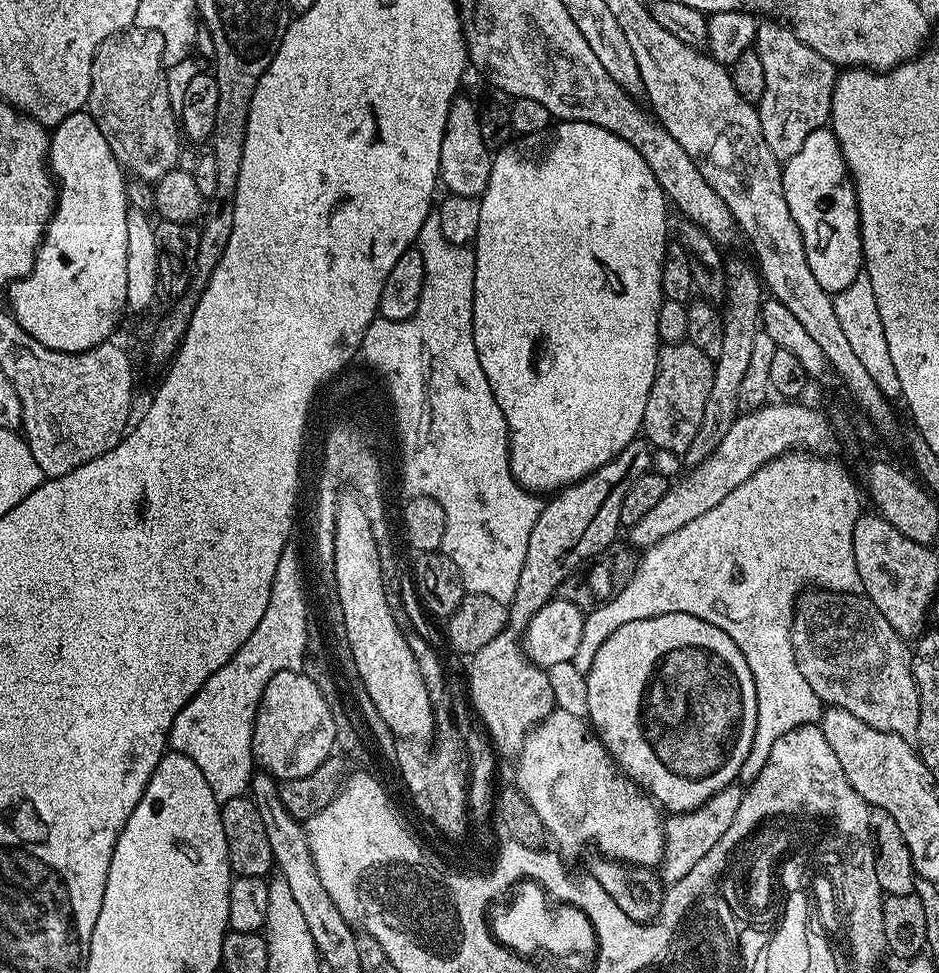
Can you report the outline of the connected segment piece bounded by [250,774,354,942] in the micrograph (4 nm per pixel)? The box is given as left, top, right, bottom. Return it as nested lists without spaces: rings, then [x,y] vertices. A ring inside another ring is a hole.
[[[267,774],[253,775],[250,797],[257,804],[258,813],[261,814],[263,825],[266,826],[275,867],[278,872],[280,868],[279,875],[290,886],[290,892],[294,894],[294,902],[298,902],[298,908],[302,910],[302,916],[306,918],[306,924],[310,926],[310,936],[317,942],[348,939],[351,941],[354,929],[346,918],[342,918],[342,914],[338,910],[338,906],[334,906],[330,894],[326,894],[312,861],[305,825],[301,821],[295,820],[286,810],[286,806],[282,806],[277,781]]]

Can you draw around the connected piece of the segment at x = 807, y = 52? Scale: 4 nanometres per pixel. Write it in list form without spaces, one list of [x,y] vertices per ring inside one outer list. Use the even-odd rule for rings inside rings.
[[[761,23],[756,30],[754,49],[762,60],[765,74],[765,90],[762,91],[762,96],[758,101],[762,138],[766,138],[766,146],[770,146],[777,160],[787,162],[794,154],[798,154],[802,142],[806,142],[806,138],[810,138],[814,130],[825,127],[829,123],[838,68],[826,58],[822,58],[818,50],[810,50],[810,46],[806,46],[806,42],[799,40],[792,33],[791,28],[783,23],[780,24]]]

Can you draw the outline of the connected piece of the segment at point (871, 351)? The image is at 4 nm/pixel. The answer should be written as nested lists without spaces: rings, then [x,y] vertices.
[[[861,270],[858,278],[846,286],[846,290],[835,293],[832,301],[834,310],[838,314],[838,322],[842,325],[842,334],[850,342],[854,354],[858,354],[862,366],[866,366],[870,378],[882,390],[882,394],[889,401],[896,402],[902,397],[902,385],[898,383],[898,373],[894,371],[894,362],[890,359],[890,349],[886,347],[886,334],[882,330],[882,317],[878,315],[878,302],[874,298],[874,285],[870,283],[867,272]]]

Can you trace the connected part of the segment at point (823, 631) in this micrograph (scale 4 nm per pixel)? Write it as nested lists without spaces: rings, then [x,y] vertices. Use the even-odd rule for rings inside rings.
[[[808,590],[801,595],[796,610],[792,618],[792,645],[794,646],[794,654],[796,655],[796,665],[798,670],[802,670],[802,674],[806,678],[806,682],[810,682],[810,690],[814,690],[814,694],[818,694],[818,698],[825,705],[835,706],[846,710],[850,714],[854,714],[854,718],[862,718],[862,722],[866,722],[870,726],[874,726],[883,732],[890,734],[898,734],[905,738],[915,737],[918,730],[920,718],[920,694],[916,685],[916,678],[912,673],[912,652],[906,645],[905,637],[897,634],[894,626],[890,626],[890,622],[886,622],[886,618],[882,618],[882,614],[878,610],[878,606],[870,603],[867,596],[854,592],[826,592],[823,590]]]

